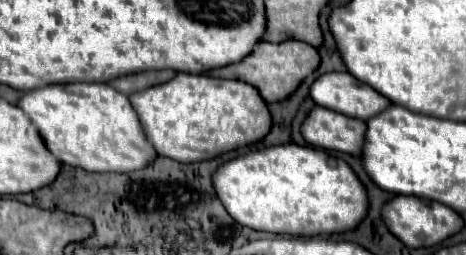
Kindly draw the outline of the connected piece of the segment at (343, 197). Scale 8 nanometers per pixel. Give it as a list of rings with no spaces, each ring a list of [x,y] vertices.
[[[294,143],[254,149],[214,171],[214,189],[236,223],[278,235],[324,235],[354,229],[368,209],[366,189],[342,159]]]

